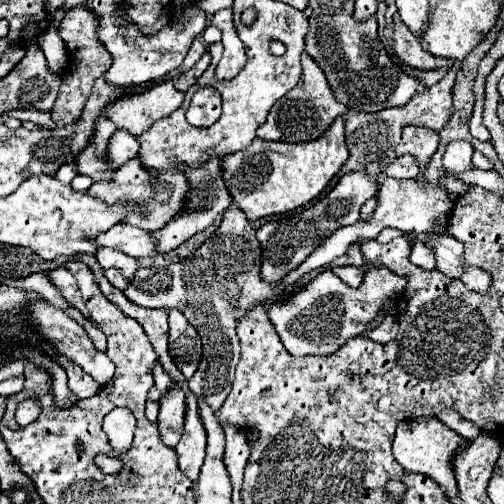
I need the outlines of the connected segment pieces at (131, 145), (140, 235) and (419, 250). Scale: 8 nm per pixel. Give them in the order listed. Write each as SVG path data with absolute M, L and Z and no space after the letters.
M116 130L108 142L108 152L106 152L106 158L108 158L108 164L110 164L110 170L118 170L124 162L132 160L140 150L140 144L136 140L136 136L124 132L124 130Z
M116 224L108 232L100 234L96 238L96 244L102 248L116 248L124 254L130 254L134 258L152 258L156 256L158 240L142 228L130 226L130 224Z
M416 242L412 246L410 262L424 268L424 270L434 270L434 250L424 242Z

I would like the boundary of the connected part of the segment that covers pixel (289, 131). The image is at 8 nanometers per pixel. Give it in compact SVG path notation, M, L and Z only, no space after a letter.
M304 52L302 54L302 76L294 90L290 90L284 98L280 98L270 114L268 120L258 128L258 138L276 140L276 142L312 142L320 138L328 126L336 120L336 116L346 116L348 106L338 102L324 78L324 72L312 62L312 58Z

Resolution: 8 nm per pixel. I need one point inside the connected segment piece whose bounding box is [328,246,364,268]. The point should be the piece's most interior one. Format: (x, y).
(353, 257)

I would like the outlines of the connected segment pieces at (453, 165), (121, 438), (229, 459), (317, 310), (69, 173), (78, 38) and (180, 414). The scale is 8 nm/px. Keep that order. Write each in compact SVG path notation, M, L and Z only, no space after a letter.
M452 140L444 148L444 168L450 172L464 172L472 168L472 146L470 142Z
M114 408L106 418L104 418L104 430L106 436L112 444L112 448L122 454L130 448L132 444L132 434L134 434L134 414L128 408Z
M222 424L224 434L226 434L226 454L224 454L224 462L226 468L230 472L232 478L232 486L234 492L238 494L242 488L242 478L244 478L244 466L250 458L250 446L246 442L246 434L244 430L238 430L238 426L232 424Z
M372 268L366 272L360 288L352 290L332 270L320 272L304 288L288 298L278 298L270 306L270 320L276 326L286 350L294 356L332 356L350 338L364 336L366 326L380 314L390 314L392 302L404 292L406 280L390 272L388 268Z
M70 162L70 164L64 164L64 166L56 172L56 178L58 178L60 182L64 182L64 184L70 184L70 182L74 180L76 174L78 174L78 170L76 170L76 162Z
M74 6L72 8L72 16L66 16L58 28L60 37L68 46L70 64L72 66L70 66L70 70L66 74L62 74L62 83L58 90L58 100L54 102L54 108L52 108L52 118L54 118L56 126L66 126L66 124L72 124L72 122L80 120L84 104L86 104L86 100L90 96L94 80L100 78L104 74L104 70L108 70L108 66L112 66L112 56L96 40L96 30L98 30L98 20L84 6Z
M174 384L166 394L158 400L160 412L158 412L158 428L160 438L168 448L176 448L178 440L184 432L184 416L186 416L186 396L184 392Z

